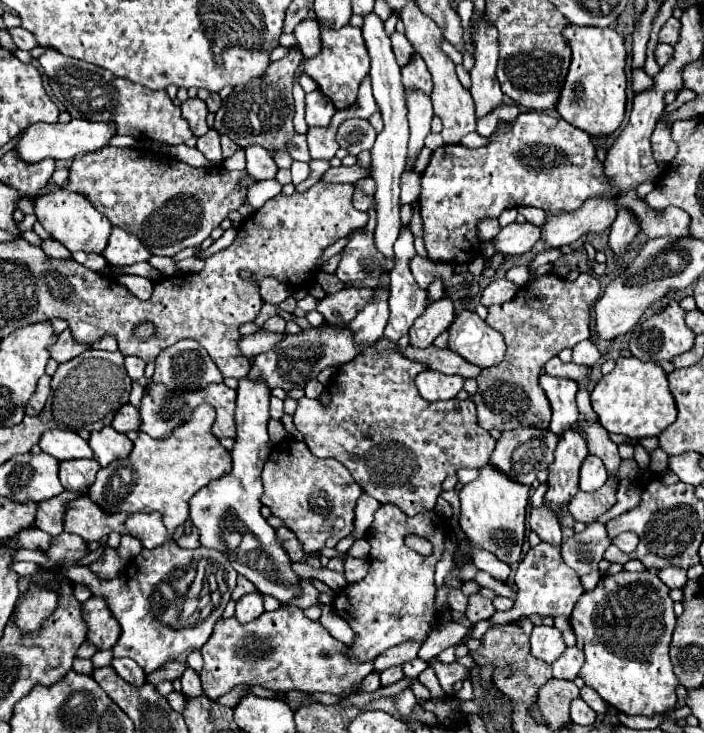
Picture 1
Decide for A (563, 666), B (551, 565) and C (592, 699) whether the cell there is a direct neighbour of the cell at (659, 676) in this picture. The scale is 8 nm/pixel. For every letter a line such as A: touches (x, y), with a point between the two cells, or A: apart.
A: touches (583, 660)
B: touches (575, 604)
C: touches (597, 693)

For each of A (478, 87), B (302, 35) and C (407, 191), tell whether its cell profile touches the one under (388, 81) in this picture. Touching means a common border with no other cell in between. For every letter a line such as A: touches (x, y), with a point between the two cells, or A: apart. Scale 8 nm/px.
A: apart
B: apart
C: touches (399, 187)

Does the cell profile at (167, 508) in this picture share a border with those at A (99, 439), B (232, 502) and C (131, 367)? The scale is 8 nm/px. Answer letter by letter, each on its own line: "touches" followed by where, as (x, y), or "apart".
A: touches (120, 457)
B: touches (209, 484)
C: apart

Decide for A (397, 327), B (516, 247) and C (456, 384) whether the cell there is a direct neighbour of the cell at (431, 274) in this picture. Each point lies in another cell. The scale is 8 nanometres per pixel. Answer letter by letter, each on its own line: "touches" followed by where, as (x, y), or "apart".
A: touches (414, 276)
B: apart
C: apart

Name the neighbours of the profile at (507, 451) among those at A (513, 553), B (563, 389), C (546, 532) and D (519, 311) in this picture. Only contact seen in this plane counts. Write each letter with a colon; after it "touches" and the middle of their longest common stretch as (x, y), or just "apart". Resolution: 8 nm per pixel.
A: touches (509, 476)
B: touches (553, 432)
C: apart
D: touches (526, 425)

